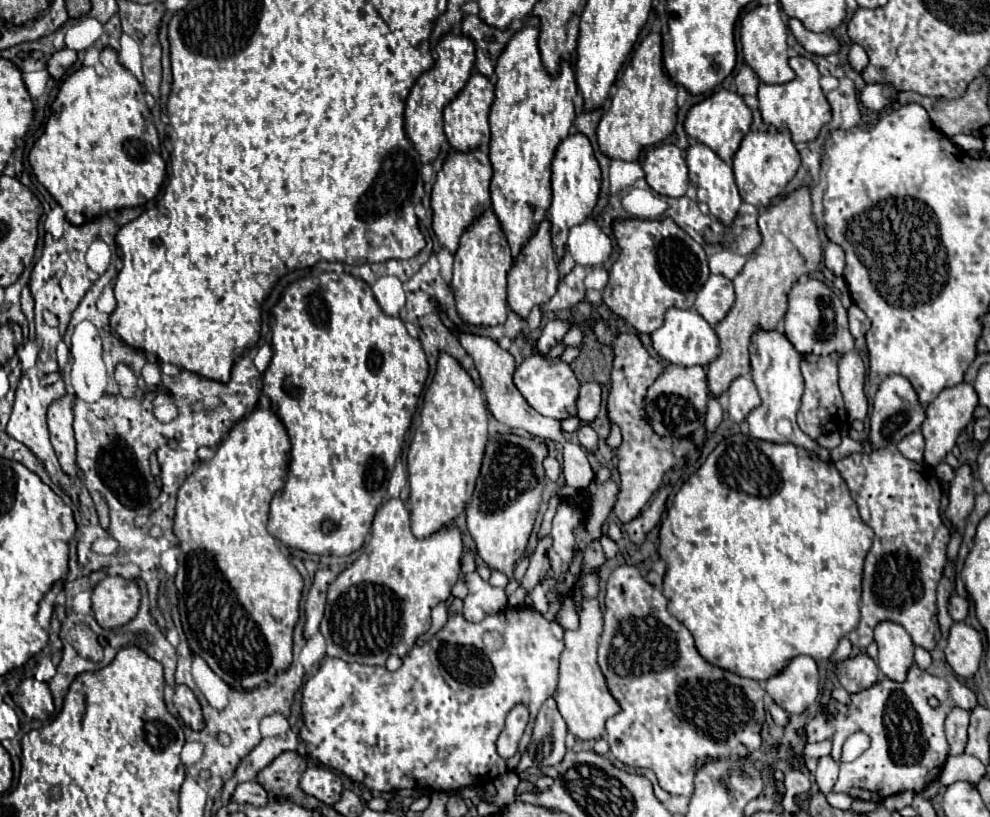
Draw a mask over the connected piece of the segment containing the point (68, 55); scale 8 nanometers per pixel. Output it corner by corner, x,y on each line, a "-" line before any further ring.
64,48
64,50
56,52
56,54
48,60
46,70
48,70
48,74
50,74
54,80
60,80
60,78
64,76
64,72
74,64
74,60
76,60
76,52

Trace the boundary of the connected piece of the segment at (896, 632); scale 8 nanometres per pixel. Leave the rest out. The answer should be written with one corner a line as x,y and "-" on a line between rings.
880,622
874,630
878,644
878,668
894,682
904,682
910,664
914,662
914,644
910,634
898,622

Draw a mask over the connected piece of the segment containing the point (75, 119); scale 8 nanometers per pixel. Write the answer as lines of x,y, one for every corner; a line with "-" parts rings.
106,46
100,52
100,64
104,66
104,74
82,66
62,82
52,104
52,114
46,122
44,134
34,142
28,154
28,162
36,178
62,206
66,220
76,226
114,208
118,210
146,204
158,194
166,174
166,164
160,156
158,132
144,102
142,84
128,68
118,62
118,54
112,46

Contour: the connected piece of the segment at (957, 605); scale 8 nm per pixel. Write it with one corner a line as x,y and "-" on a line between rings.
952,594
950,604
948,604
948,612
954,620
964,620
968,614
968,600
958,596
958,594

